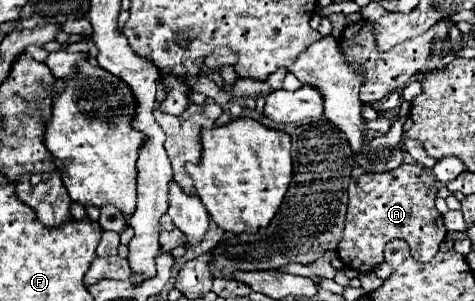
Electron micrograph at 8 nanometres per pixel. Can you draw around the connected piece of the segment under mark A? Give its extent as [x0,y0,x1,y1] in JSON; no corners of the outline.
[339,163,447,273]

